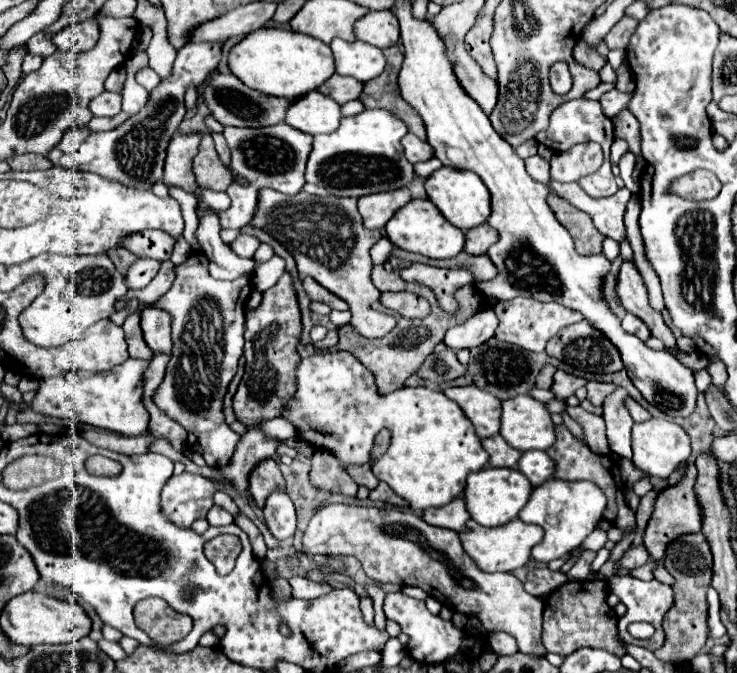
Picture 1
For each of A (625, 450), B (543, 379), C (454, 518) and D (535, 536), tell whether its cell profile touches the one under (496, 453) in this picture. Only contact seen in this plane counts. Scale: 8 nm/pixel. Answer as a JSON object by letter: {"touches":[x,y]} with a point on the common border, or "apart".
{"A":"apart","B":"apart","C":"apart","D":"apart"}

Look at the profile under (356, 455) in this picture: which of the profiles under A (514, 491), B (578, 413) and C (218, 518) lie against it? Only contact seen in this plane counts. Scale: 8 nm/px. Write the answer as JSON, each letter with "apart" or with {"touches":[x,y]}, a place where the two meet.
{"A":{"touches":[468,475]},"B":"apart","C":"apart"}

